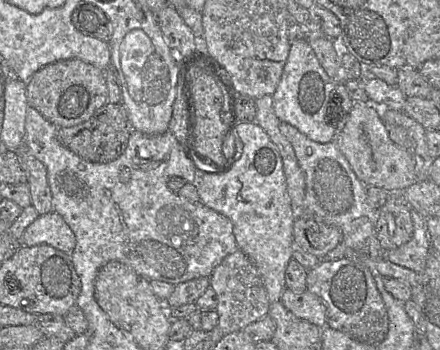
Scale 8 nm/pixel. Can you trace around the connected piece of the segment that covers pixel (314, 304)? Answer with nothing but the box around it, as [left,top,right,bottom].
[280,290,326,328]

